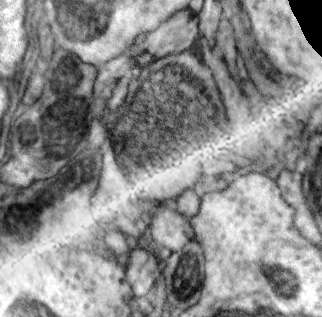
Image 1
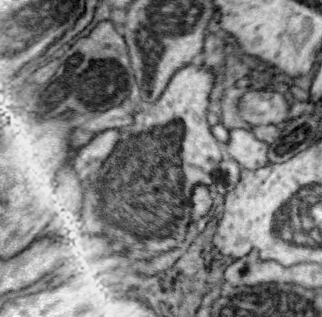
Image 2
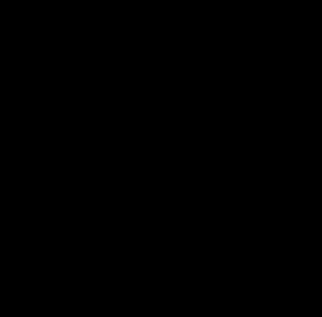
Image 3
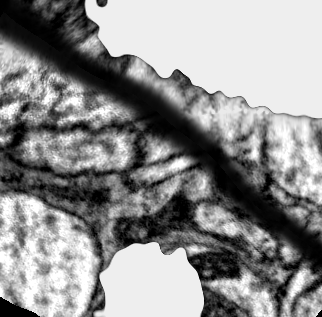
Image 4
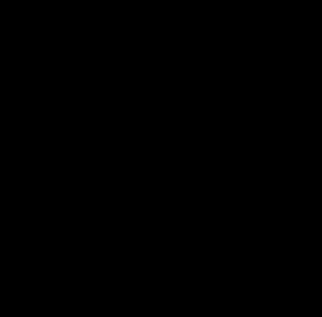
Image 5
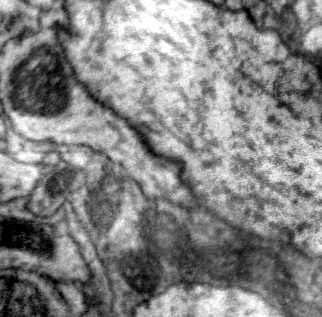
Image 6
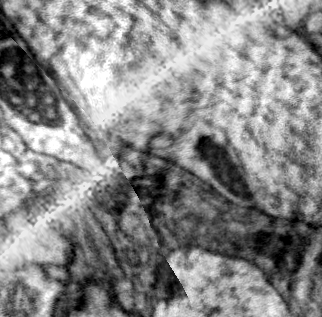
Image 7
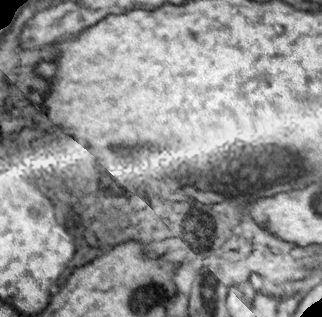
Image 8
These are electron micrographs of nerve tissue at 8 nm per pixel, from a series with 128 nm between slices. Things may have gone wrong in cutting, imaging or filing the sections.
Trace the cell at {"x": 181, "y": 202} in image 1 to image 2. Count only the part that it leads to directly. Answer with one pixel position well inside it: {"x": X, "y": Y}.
{"x": 226, "y": 179}

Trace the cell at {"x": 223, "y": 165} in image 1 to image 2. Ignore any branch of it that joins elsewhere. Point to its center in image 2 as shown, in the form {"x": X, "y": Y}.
{"x": 201, "y": 202}

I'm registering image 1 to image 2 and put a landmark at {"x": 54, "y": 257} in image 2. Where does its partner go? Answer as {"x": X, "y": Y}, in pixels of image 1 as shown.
{"x": 215, "y": 21}

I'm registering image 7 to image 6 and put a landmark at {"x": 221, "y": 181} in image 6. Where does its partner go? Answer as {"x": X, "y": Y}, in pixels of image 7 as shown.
{"x": 224, "y": 154}

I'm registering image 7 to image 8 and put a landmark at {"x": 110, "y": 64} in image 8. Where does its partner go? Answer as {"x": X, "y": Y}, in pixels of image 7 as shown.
{"x": 279, "y": 102}

